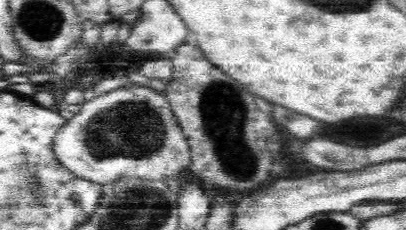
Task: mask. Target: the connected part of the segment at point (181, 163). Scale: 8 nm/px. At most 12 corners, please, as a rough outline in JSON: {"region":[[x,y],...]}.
{"region":[[158,85],[88,95],[52,142],[95,184],[190,176]]}

